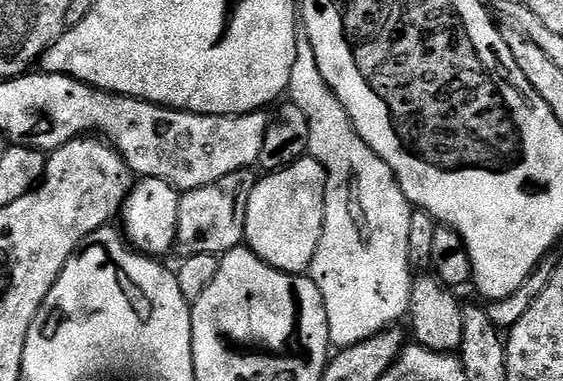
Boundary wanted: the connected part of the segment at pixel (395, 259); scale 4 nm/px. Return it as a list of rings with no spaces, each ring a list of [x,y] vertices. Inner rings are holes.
[[[302,27],[296,30],[296,54],[287,96],[291,104],[298,106],[302,115],[306,115],[306,123],[310,123],[308,152],[314,160],[322,163],[328,176],[326,215],[322,235],[318,239],[318,251],[314,251],[310,276],[318,291],[322,291],[329,342],[337,350],[349,349],[405,320],[414,280],[408,263],[410,219],[414,209],[409,205],[394,171],[390,171],[386,162],[365,143],[362,135],[358,135],[346,107],[342,107],[338,95],[334,95],[326,79],[322,79],[314,47],[310,47],[310,35]]]

